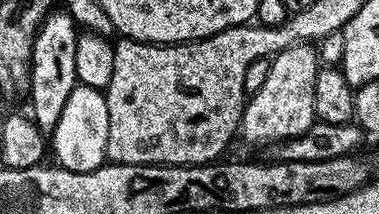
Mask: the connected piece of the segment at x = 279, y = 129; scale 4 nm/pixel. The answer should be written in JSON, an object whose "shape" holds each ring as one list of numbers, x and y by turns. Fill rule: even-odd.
{"shape":[[297,42,273,54,270,63,261,89,247,98,244,116,240,118,238,137,248,145,271,146,291,137,300,137,317,120,316,83,320,70,317,50,307,42]]}

